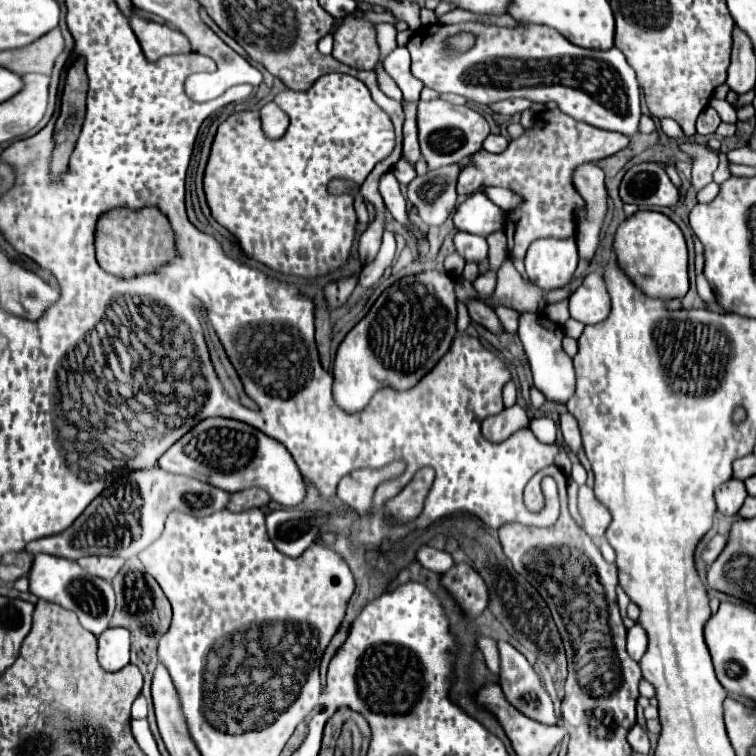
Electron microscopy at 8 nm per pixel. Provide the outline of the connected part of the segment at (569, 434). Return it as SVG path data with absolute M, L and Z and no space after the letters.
M565 412L561 414L561 432L563 432L563 438L565 438L565 444L579 456L581 464L587 468L589 472L589 480L587 484L593 486L593 478L591 478L591 466L589 466L589 460L585 458L585 452L583 452L583 444L581 444L581 434L579 434L579 426L577 426L577 420L573 418L573 414Z

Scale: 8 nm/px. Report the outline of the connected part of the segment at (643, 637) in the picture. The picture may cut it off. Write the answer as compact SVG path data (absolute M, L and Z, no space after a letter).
M635 624L633 628L627 630L627 652L635 662L639 662L645 650L647 650L647 634L639 624Z

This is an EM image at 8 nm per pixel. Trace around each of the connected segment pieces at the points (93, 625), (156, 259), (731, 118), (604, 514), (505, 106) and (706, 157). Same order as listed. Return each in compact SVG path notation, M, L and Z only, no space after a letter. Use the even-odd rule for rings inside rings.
M37 554L33 558L33 566L29 572L29 592L35 594L37 598L43 598L47 602L55 602L55 604L75 612L81 626L91 630L95 636L99 636L103 630L109 628L109 620L115 610L113 586L107 580L101 580L97 576L87 574L73 560L57 558L51 554Z
M153 206L141 210L113 208L101 214L95 228L95 253L101 268L125 279L153 272L177 257L171 225L167 217ZM97 236L101 236L101 245Z
M713 98L709 102L709 106L713 106L717 110L717 114L721 116L723 122L737 122L737 116L735 116L735 108L727 102L727 100L719 100L719 98Z
M587 484L579 486L579 504L577 504L579 516L581 516L581 528L591 536L591 538L603 538L605 530L611 522L609 510L595 498L593 488Z
M501 100L501 102L497 102L497 104L493 104L491 106L491 110L493 112L497 112L497 114L505 114L505 116L513 116L513 114L521 114L523 110L527 110L529 106L533 106L533 102L529 102L529 100Z
M683 142L681 152L685 152L687 156L691 156L693 160L693 178L691 184L695 190L701 190L705 184L709 184L713 180L713 172L717 170L719 164L719 156L715 150L711 150L705 144L697 144L697 142Z

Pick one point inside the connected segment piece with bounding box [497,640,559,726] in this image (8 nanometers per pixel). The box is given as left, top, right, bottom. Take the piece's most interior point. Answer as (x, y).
(521, 685)

